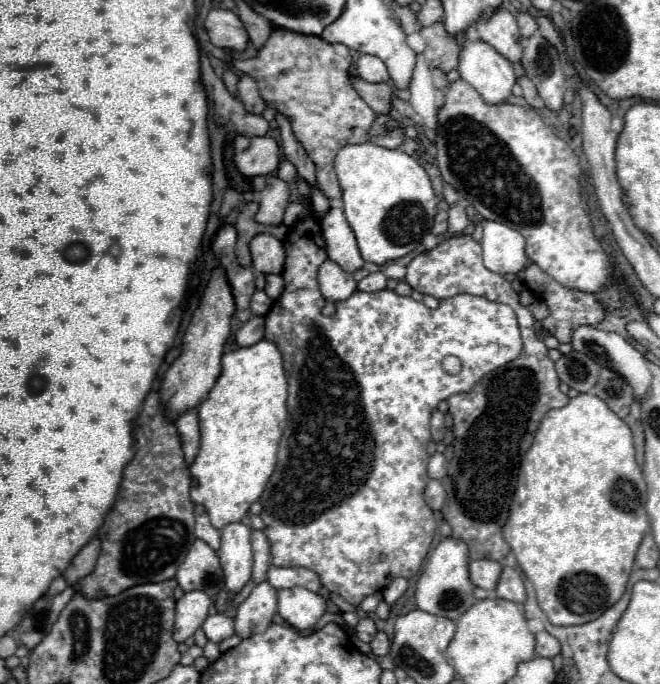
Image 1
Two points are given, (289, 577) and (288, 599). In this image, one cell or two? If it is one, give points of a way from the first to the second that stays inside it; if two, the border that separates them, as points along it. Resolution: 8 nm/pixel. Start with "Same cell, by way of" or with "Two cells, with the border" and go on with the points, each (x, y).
Two cells, with the border (278, 591), (287, 588), (293, 588), (293, 586), (302, 586), (303, 588), (308, 588), (309, 590), (315, 592), (321, 592)

